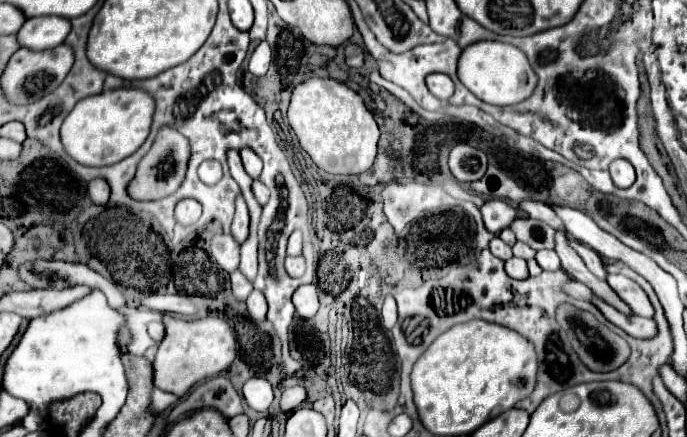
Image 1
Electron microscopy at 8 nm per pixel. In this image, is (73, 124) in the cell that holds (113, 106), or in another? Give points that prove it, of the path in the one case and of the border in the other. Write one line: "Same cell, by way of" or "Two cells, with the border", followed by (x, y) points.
Same cell, by way of (112, 118), (88, 118)

